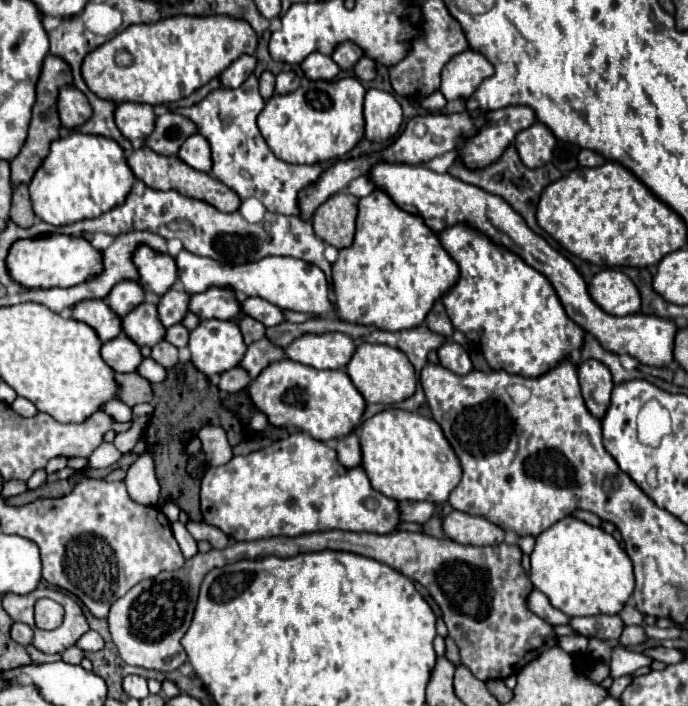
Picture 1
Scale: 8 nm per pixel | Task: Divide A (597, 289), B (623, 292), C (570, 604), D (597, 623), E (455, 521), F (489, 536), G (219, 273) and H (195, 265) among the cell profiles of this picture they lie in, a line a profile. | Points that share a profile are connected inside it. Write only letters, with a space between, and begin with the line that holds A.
A B
C
D
E F
G H

